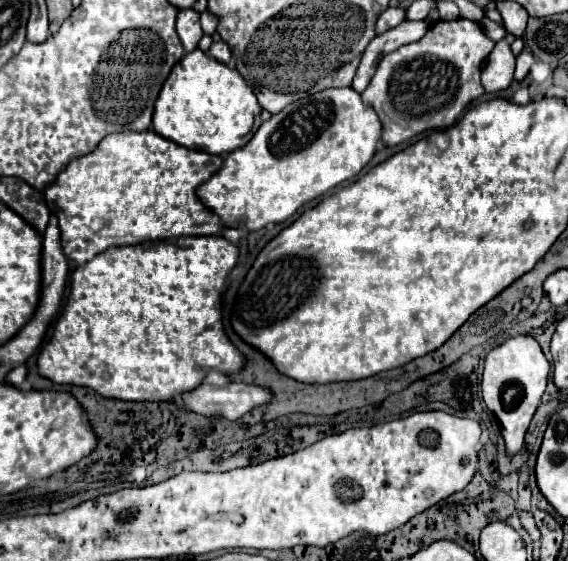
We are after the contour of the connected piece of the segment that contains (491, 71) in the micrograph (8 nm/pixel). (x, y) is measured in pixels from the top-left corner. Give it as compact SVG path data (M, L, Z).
M506 40L496 42L482 68L482 86L486 92L500 92L510 86L514 80L514 60L516 56L510 50Z

